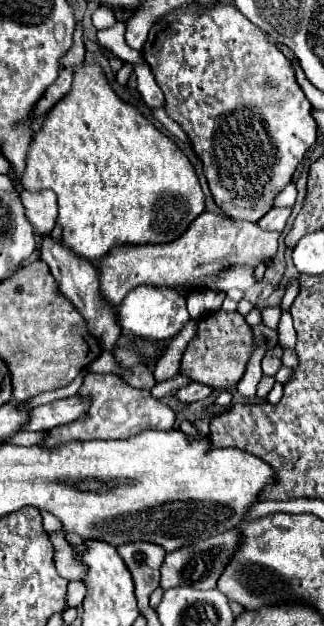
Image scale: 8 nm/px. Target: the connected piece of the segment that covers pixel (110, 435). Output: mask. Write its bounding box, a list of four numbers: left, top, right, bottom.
[43,372,175,446]

